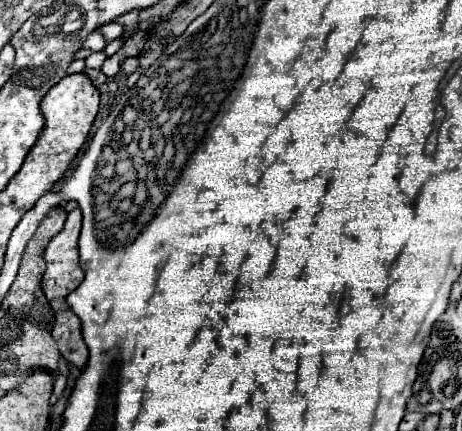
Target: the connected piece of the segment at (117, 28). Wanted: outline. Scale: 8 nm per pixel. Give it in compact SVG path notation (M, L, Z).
M110 22L110 24L102 24L102 26L98 28L98 32L104 36L106 42L112 42L114 38L122 36L122 26L116 24L116 22Z

